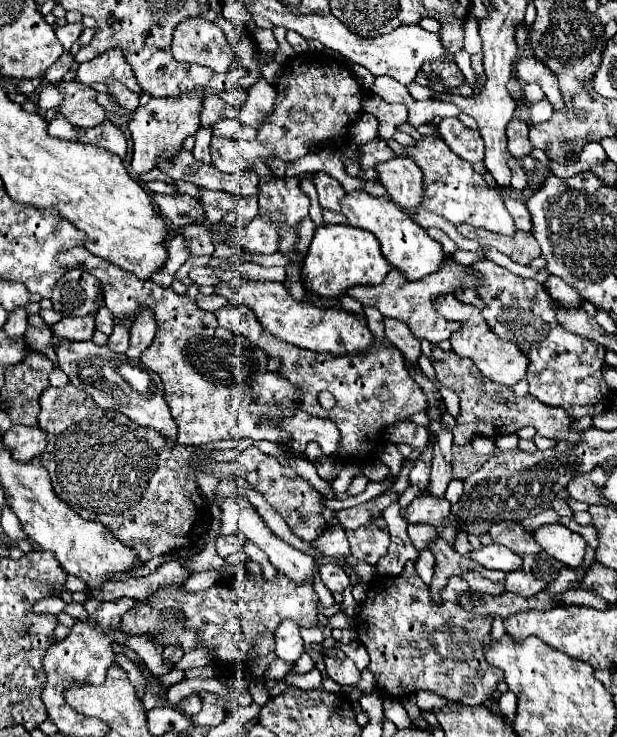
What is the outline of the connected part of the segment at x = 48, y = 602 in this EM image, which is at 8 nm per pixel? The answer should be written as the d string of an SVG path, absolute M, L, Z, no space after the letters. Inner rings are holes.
M44 597L40 601L34 603L34 613L52 613L52 615L58 615L62 613L66 607L66 603L60 599L60 597Z

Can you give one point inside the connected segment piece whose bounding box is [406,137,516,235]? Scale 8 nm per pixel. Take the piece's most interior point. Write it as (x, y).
(452, 189)

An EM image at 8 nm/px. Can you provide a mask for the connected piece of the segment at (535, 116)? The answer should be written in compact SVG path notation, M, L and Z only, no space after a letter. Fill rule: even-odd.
M544 98L530 107L530 121L532 121L532 123L550 121L553 111L552 105L548 103L547 98Z

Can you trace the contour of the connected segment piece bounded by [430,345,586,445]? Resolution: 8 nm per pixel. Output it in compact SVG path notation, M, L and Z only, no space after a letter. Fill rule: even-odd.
M434 345L430 361L436 369L436 377L444 385L454 389L460 397L460 415L456 417L458 427L452 431L454 433L454 445L466 445L472 441L474 435L500 437L500 435L516 433L518 429L528 427L528 425L536 427L538 435L544 435L550 439L558 439L558 441L566 441L566 443L576 443L576 441L584 439L586 431L574 429L576 421L570 419L570 415L562 407L550 407L532 395L516 397L508 387L494 385L494 383L482 379L476 365L470 359L458 357L452 351L442 351Z

